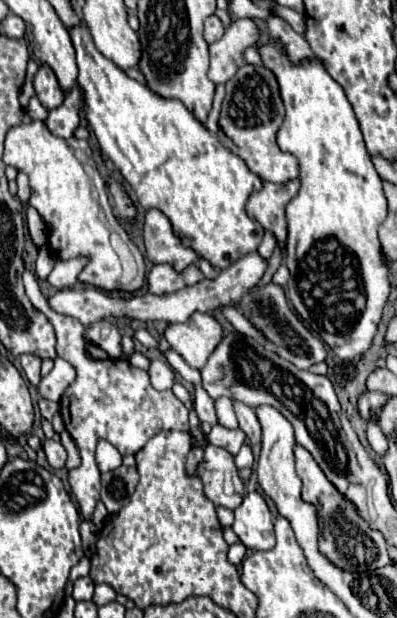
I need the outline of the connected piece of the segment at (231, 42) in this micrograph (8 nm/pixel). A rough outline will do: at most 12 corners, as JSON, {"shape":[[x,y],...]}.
{"shape":[[240,18],[210,44],[208,78],[226,84],[258,44],[260,28]]}

